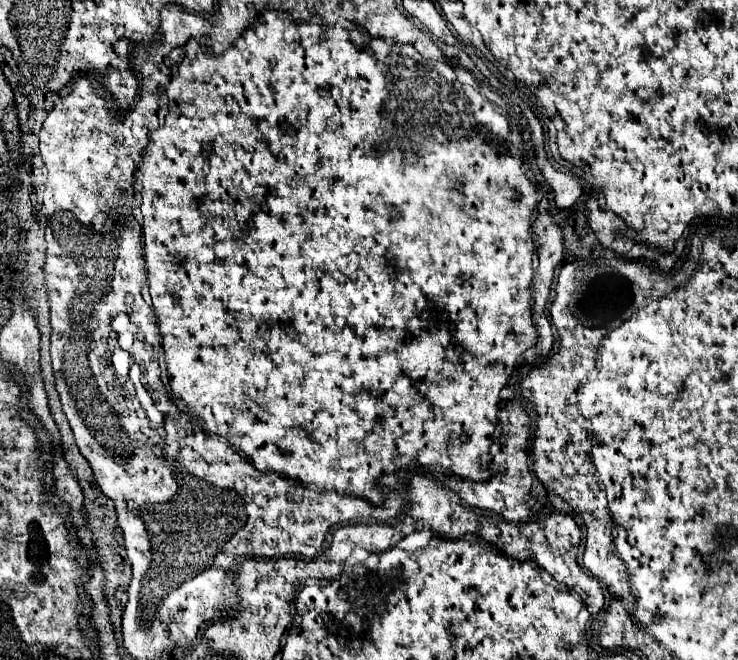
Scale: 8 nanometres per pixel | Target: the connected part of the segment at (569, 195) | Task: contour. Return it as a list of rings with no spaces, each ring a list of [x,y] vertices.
[[[524,113],[524,117],[528,119],[528,127],[530,127],[532,137],[534,137],[534,149],[536,149],[538,167],[544,173],[546,183],[552,187],[556,207],[570,209],[570,207],[578,205],[578,201],[584,195],[584,189],[582,189],[578,177],[568,175],[568,173],[560,173],[560,171],[556,171],[552,167],[552,163],[548,161],[548,157],[544,153],[544,131],[542,131],[542,125],[540,125],[538,117],[534,113]]]

